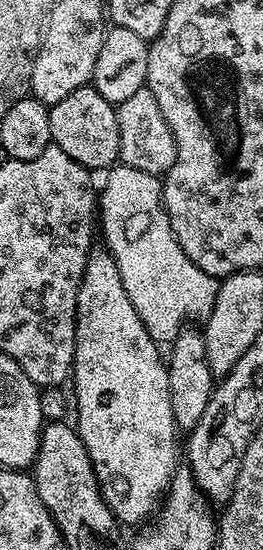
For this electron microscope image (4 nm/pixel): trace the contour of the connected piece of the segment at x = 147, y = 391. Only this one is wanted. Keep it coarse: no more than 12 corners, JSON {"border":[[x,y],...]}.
{"border":[[120,268],[76,296],[76,429],[126,528],[180,465],[167,363]]}

